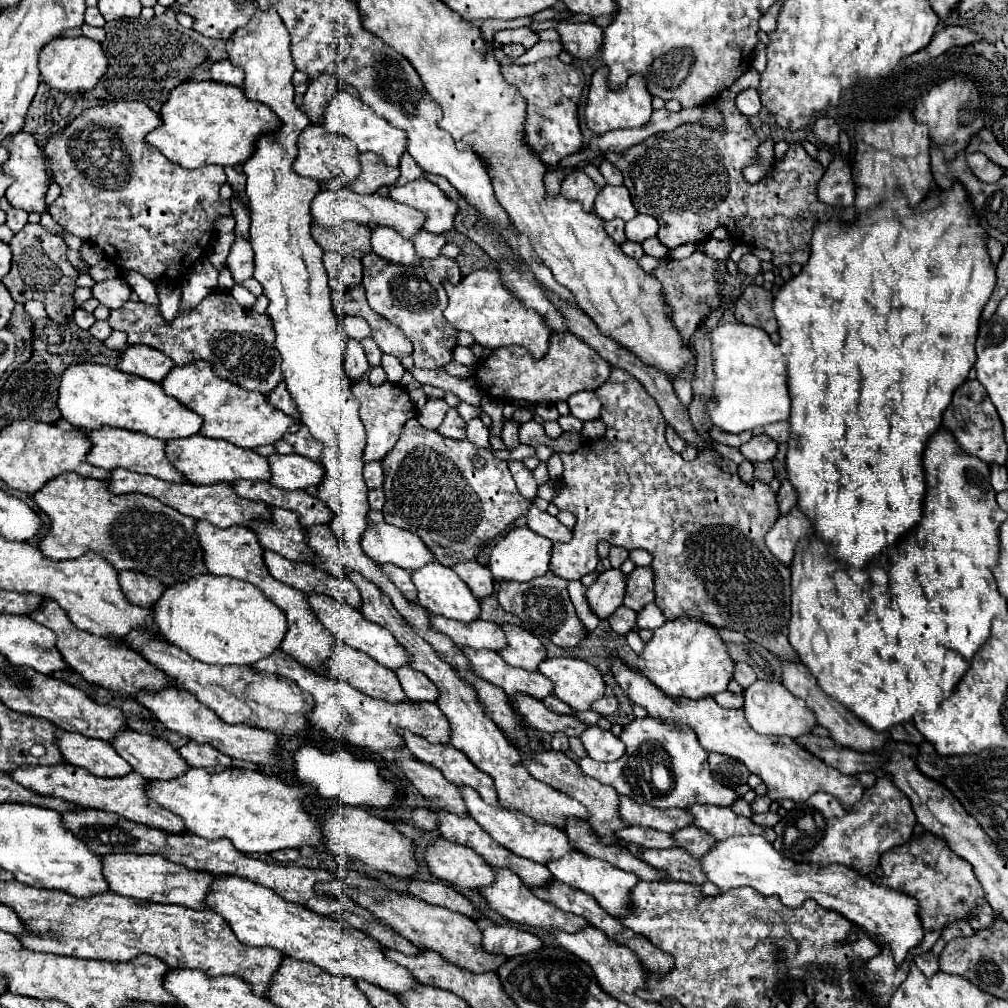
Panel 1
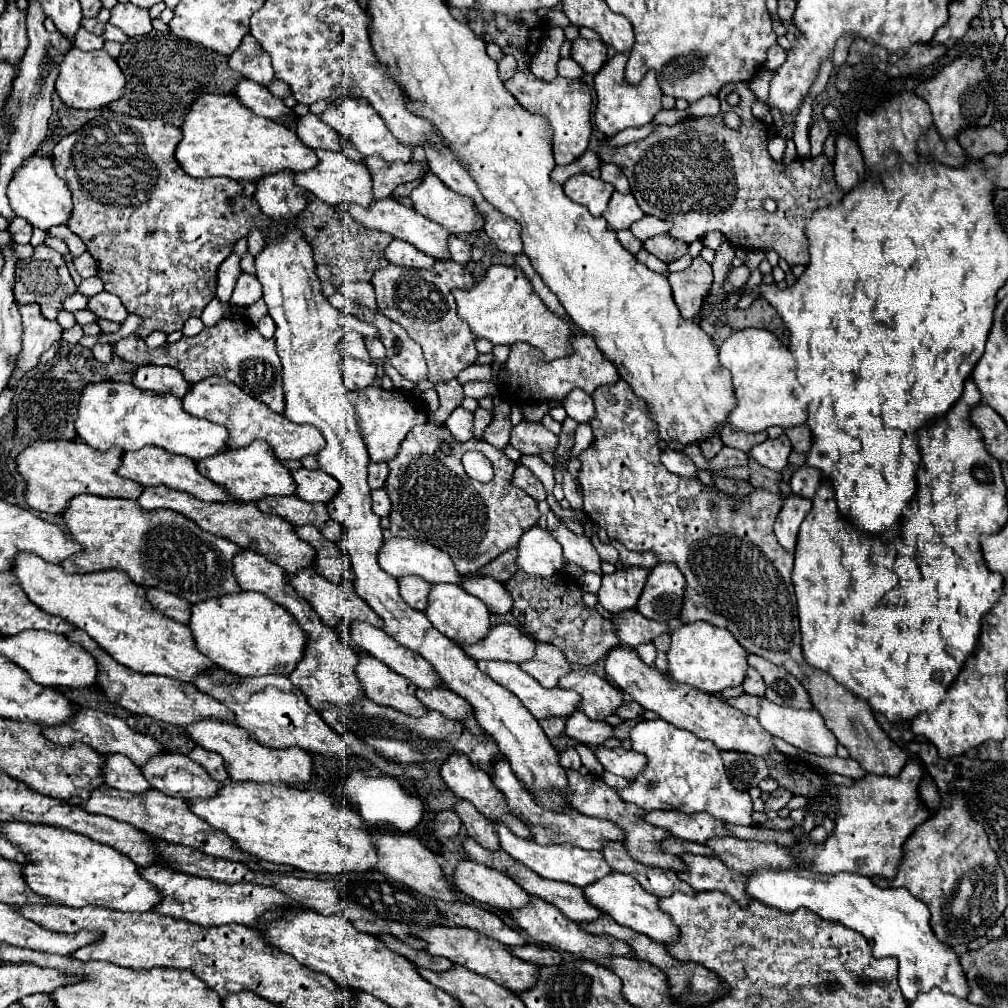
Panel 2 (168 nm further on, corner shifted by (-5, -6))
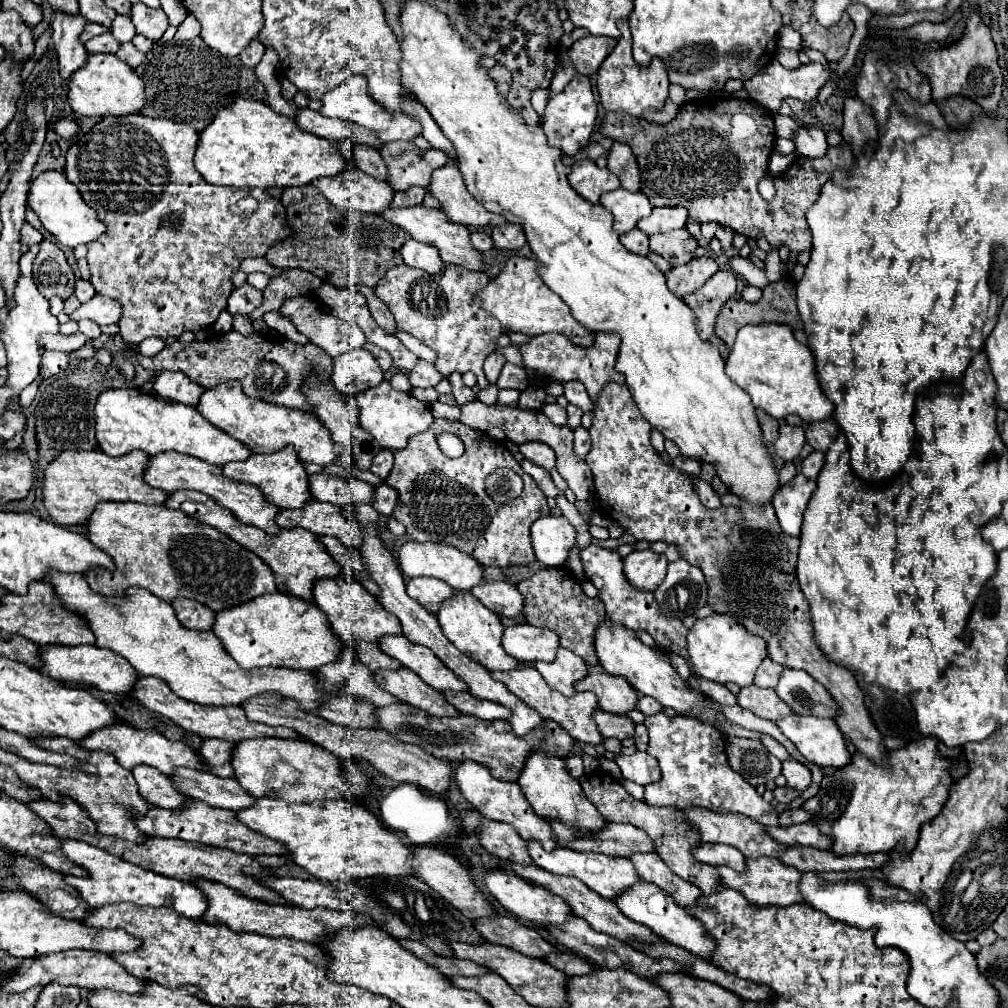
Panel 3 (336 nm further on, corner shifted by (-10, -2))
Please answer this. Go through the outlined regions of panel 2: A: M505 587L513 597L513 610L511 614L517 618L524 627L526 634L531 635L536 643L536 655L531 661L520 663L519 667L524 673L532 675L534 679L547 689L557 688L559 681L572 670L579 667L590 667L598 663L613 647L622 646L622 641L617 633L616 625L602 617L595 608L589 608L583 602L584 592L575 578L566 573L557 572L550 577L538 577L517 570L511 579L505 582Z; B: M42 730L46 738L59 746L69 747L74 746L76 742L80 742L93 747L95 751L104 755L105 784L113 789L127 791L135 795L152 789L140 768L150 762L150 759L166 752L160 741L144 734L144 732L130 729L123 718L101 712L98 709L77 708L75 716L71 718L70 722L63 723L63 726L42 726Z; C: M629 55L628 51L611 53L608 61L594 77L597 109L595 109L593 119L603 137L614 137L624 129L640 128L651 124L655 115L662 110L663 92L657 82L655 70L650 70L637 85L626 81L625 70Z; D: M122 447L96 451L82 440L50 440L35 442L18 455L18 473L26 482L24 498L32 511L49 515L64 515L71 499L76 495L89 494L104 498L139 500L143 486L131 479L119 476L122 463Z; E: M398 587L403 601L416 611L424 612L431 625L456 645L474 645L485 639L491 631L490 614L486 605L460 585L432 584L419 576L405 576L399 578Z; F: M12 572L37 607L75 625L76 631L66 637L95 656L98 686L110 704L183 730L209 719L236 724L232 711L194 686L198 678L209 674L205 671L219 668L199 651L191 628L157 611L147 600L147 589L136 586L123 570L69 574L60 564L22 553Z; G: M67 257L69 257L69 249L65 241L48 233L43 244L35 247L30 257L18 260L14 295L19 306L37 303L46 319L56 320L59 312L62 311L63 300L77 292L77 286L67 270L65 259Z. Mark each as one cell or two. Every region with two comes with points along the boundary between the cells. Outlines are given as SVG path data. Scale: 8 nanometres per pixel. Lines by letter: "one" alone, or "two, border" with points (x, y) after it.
A: two, border (538, 642), (554, 644), (576, 667)
B: two, border (104, 755), (120, 753), (130, 758), (140, 767)
C: one
D: one
E: two, border (432, 584), (427, 596), (427, 606), (423, 611)
F: two, border (76, 628), (84, 630), (105, 653), (121, 665), (143, 674), (177, 678), (193, 686)
G: two, border (43, 244), (47, 244), (66, 257)

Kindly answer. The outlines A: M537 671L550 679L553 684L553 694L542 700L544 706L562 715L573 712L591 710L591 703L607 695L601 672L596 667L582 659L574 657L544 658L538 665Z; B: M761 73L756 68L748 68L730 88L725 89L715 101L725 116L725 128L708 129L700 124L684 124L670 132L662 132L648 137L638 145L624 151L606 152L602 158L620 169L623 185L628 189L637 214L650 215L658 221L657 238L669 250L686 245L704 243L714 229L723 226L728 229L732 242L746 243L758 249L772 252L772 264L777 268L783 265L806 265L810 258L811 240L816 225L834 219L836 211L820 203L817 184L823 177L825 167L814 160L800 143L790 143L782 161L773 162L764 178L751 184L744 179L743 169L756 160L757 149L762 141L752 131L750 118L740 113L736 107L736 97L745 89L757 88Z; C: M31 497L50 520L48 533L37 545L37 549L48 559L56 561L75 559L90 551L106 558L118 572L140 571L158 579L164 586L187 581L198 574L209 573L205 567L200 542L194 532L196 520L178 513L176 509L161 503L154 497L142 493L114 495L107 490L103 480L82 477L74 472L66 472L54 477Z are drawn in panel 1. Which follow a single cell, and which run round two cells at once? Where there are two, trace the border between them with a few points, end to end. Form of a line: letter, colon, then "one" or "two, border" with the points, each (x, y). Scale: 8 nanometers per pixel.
A: two, border (553, 693), (563, 700), (573, 711)
B: one
C: one

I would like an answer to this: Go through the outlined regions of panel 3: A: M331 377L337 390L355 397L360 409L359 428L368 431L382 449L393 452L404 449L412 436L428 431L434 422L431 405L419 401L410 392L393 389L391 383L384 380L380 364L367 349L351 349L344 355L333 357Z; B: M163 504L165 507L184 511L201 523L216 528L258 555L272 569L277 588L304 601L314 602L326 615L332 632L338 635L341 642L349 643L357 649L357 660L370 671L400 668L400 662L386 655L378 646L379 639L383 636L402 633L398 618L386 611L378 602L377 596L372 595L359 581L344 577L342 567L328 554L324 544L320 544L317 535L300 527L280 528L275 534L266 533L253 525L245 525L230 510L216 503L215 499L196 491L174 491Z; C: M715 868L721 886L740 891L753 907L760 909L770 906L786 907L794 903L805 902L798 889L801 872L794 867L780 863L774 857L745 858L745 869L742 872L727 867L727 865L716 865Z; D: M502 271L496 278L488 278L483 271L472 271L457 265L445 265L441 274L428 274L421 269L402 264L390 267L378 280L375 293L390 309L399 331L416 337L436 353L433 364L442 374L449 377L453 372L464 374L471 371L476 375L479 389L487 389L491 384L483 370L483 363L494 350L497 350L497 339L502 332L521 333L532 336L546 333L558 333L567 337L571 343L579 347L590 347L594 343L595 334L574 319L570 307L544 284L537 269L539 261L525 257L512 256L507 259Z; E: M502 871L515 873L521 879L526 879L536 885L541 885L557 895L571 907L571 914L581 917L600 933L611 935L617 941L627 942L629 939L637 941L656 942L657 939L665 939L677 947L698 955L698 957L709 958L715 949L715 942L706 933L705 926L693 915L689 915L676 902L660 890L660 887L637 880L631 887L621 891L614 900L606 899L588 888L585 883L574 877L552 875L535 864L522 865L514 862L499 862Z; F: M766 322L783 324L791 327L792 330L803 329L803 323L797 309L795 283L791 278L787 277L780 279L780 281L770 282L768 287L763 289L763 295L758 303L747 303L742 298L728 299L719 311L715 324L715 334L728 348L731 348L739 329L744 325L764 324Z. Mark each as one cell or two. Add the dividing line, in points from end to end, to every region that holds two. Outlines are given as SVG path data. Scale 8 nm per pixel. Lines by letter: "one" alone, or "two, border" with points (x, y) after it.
A: two, border (383, 380), (374, 386), (362, 390), (355, 397)
B: two, border (343, 576), (319, 578), (312, 586), (313, 601)
C: one
D: two, border (491, 279), (474, 296), (480, 306), (497, 320), (503, 331)
E: two, border (613, 900), (615, 905), (624, 914), (632, 920), (647, 926), (659, 937)
F: one

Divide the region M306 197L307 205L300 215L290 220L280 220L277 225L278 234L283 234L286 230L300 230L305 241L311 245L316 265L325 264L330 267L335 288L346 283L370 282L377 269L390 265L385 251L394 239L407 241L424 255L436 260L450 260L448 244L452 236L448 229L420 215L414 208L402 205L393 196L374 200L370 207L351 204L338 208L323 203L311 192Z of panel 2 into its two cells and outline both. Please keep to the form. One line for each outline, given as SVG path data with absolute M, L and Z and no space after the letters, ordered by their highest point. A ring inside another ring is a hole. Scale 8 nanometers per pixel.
M308 192L306 197L307 205L304 206L300 215L290 220L280 220L277 225L278 234L283 234L286 230L300 230L305 241L311 245L316 265L325 264L330 267L335 288L342 287L346 283L370 282L377 269L390 265L385 257L385 251L394 240L391 235L364 227L349 213L340 213L338 208L323 203L311 192Z
M393 196L387 197L387 199L374 200L370 207L360 207L356 204L338 206L338 211L340 213L349 213L353 216L353 219L358 220L358 223L362 223L364 227L384 231L394 239L407 241L424 255L429 255L429 257L436 260L450 260L448 244L452 236L448 229L430 221L424 215L420 215L414 208L409 209L409 207L402 205Z

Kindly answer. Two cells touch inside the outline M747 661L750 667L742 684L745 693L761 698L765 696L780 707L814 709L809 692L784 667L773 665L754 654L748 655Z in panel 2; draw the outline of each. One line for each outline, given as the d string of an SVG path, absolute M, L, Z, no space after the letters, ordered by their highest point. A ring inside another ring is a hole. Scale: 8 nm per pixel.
M748 655L748 664L757 669L763 676L766 691L764 696L769 701L780 707L791 707L793 709L814 709L809 692L791 673L782 666L773 665L770 661Z
M754 667L747 668L745 678L743 680L743 690L748 695L755 695L757 697L763 697L766 691L765 681L763 676Z

